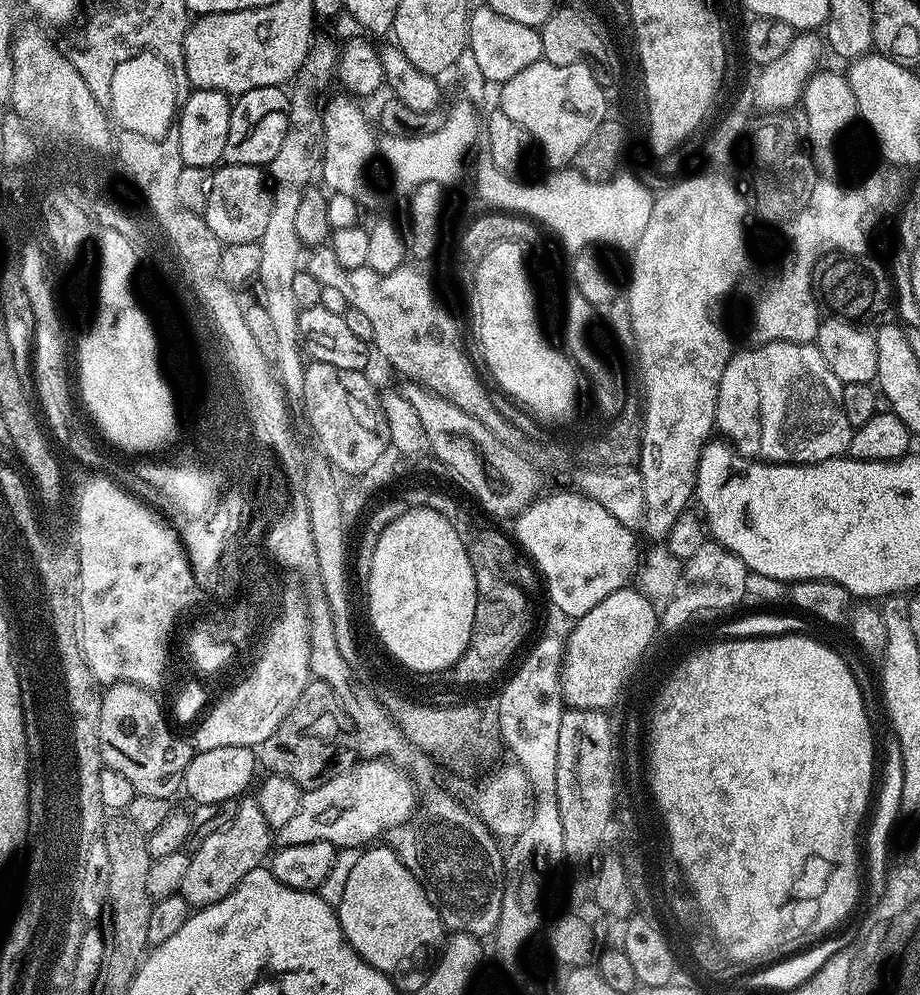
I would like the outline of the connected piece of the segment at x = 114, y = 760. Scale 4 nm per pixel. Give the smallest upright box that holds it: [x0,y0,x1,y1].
[99,682,194,800]

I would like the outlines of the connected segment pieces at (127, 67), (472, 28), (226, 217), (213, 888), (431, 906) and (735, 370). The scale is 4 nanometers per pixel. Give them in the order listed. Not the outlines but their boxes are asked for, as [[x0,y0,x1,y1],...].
[[107,51,178,138],[467,6,542,86],[202,163,272,245],[179,798,274,909],[335,846,446,974],[716,340,854,464]]

